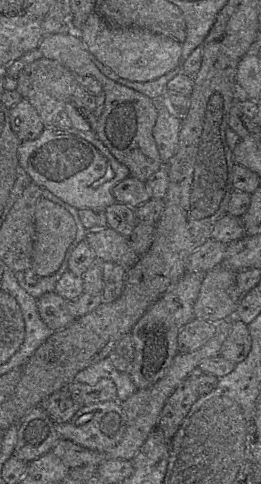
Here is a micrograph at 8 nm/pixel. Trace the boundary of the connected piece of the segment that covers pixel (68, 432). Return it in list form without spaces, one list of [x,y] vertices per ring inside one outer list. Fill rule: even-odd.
[[[107,401],[85,405],[66,423],[55,424],[60,439],[89,450],[104,452],[115,447],[125,432],[121,403]]]

